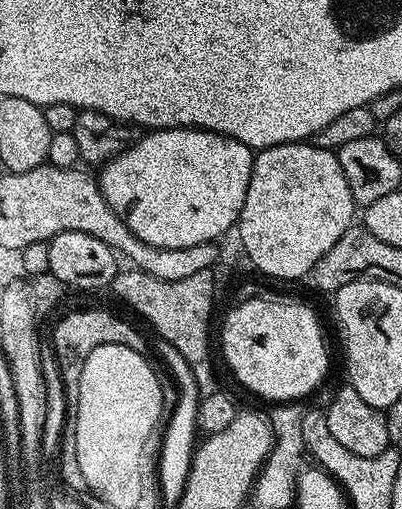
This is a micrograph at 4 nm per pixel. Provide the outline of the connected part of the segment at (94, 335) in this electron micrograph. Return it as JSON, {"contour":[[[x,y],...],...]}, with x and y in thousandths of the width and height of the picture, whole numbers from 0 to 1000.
{"contour":[[[182,611],[162,619],[132,642],[132,690],[142,695],[142,721],[154,756],[162,764],[164,802],[189,802],[197,788],[197,741],[206,733],[206,717],[216,701],[246,678],[259,674],[303,674],[316,686],[358,692],[366,666],[348,658],[326,637],[271,611]]]}

